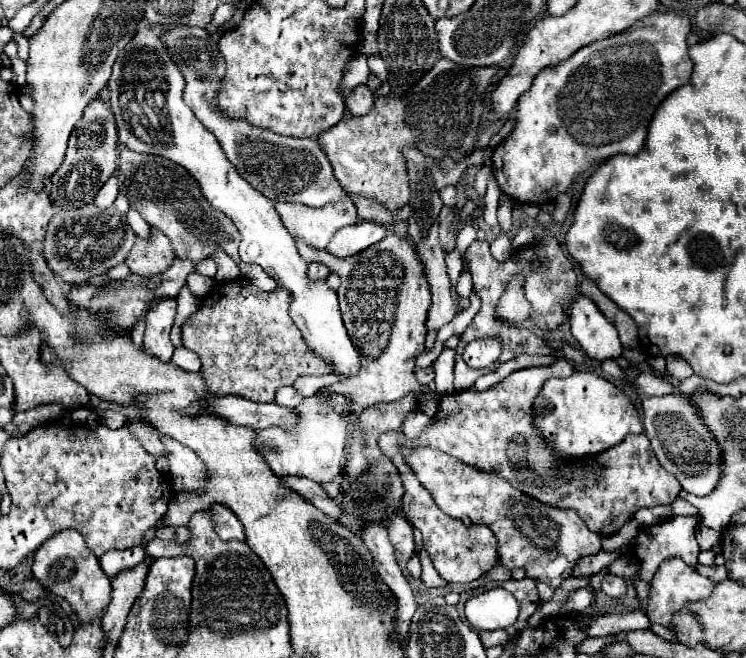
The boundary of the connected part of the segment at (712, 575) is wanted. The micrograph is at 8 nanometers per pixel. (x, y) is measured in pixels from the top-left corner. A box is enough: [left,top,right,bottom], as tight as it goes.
[697,565,728,583]

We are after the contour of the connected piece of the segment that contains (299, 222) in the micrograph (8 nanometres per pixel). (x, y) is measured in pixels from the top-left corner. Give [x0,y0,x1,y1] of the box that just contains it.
[275,201,357,249]

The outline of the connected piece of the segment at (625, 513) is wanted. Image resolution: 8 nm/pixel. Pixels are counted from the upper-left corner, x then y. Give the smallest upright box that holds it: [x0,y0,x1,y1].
[411,359,681,537]

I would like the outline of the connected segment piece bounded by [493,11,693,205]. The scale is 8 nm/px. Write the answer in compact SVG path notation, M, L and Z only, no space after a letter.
M657 11L617 35L581 47L559 65L539 71L533 85L517 101L511 135L493 151L493 175L499 189L517 203L553 203L555 197L567 191L573 179L587 169L619 153L637 155L645 145L647 127L661 101L691 79L693 63L687 55L689 31L691 23L685 15Z

